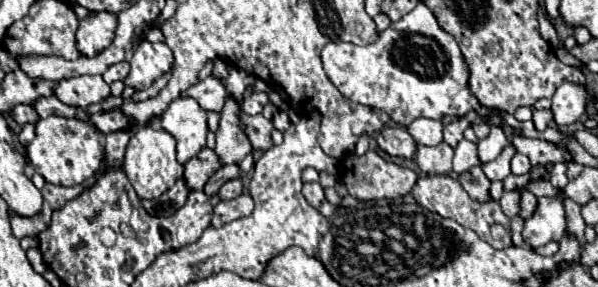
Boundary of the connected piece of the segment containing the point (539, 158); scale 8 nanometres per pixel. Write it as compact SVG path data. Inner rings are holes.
M501 125L507 141L517 149L517 153L523 153L529 157L531 165L547 165L547 163L559 163L559 161L571 161L571 155L567 151L561 151L555 143L547 143L547 141L539 141L539 139L527 139L523 135L517 135L513 131L513 127L509 125Z

